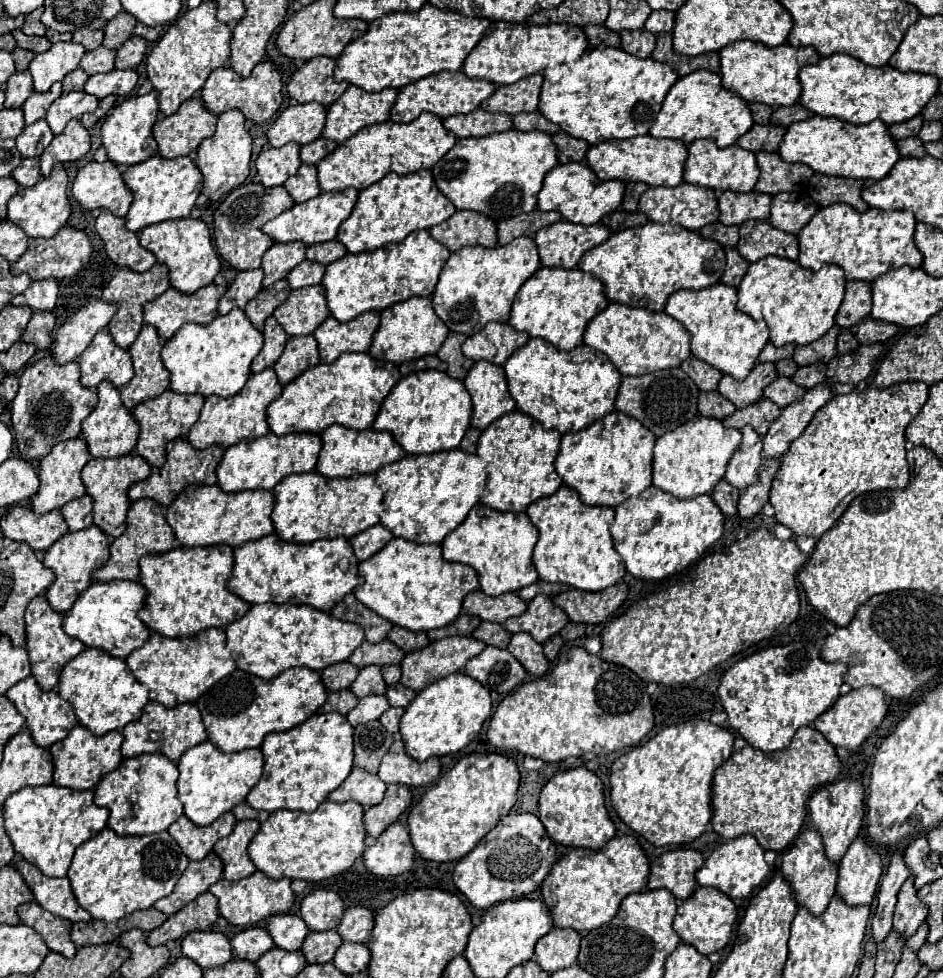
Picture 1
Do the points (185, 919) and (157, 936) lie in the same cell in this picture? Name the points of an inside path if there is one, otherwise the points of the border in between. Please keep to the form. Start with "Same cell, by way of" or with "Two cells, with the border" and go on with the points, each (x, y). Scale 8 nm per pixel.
Same cell, by way of (170, 922)

